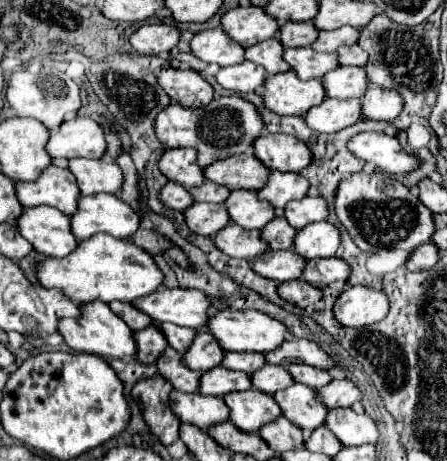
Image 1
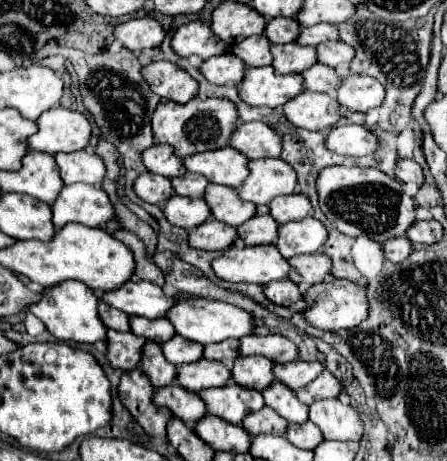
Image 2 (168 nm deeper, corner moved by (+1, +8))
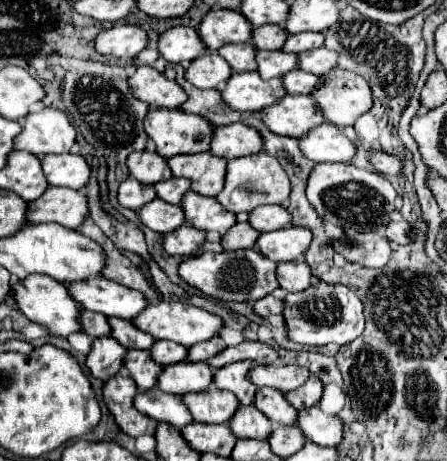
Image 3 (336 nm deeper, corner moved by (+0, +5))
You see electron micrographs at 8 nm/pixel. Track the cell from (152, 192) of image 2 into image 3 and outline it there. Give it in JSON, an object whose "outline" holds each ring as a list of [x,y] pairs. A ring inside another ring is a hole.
{"outline":[[[133,177],[125,179],[119,185],[119,191],[117,191],[119,205],[127,207],[127,209],[133,209],[133,211],[137,211],[139,207],[143,207],[145,203],[149,203],[153,199],[155,199],[153,185],[143,185],[137,179],[133,179]]]}

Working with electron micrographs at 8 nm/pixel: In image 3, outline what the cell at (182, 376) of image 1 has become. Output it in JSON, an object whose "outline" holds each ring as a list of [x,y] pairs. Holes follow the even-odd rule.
{"outline":[[[139,349],[127,351],[125,369],[127,369],[129,377],[137,383],[137,387],[143,391],[155,387],[157,375],[161,373],[161,367],[151,359],[149,351],[139,351]]]}

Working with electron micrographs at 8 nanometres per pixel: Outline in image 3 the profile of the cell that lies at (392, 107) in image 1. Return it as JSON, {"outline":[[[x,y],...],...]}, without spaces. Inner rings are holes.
{"outline":[[[333,67],[333,71],[329,71],[329,75],[319,77],[319,83],[317,83],[317,87],[313,87],[311,97],[319,105],[319,109],[323,111],[323,117],[329,123],[333,123],[335,127],[355,125],[357,117],[367,113],[373,103],[369,83],[365,83],[365,79],[361,79],[361,75],[357,75],[353,71],[339,69],[339,67]]]}

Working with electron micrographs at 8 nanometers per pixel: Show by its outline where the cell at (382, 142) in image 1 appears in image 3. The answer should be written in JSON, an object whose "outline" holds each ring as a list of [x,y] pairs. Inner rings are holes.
{"outline":[[[321,123],[319,127],[313,127],[309,135],[299,139],[299,149],[307,159],[315,163],[323,163],[323,161],[345,163],[355,155],[353,141],[347,139],[341,133],[341,129],[331,123]]]}

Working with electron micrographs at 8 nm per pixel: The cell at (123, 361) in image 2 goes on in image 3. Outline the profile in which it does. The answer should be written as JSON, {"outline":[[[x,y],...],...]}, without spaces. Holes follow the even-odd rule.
{"outline":[[[97,337],[97,339],[93,339],[85,365],[95,379],[107,381],[111,375],[119,373],[119,369],[123,367],[125,353],[127,353],[127,349],[121,347],[115,339]]]}

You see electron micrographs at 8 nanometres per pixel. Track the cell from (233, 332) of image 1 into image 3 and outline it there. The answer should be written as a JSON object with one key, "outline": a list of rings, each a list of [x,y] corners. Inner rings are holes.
{"outline":[[[171,301],[171,303],[155,303],[155,305],[147,305],[145,311],[141,311],[141,315],[137,315],[137,319],[131,319],[133,327],[153,335],[153,339],[165,339],[165,341],[175,341],[183,347],[191,347],[193,343],[199,341],[207,341],[211,337],[217,335],[217,331],[223,327],[223,321],[217,315],[211,315],[199,307],[193,307],[189,303],[179,303],[179,301]]]}

